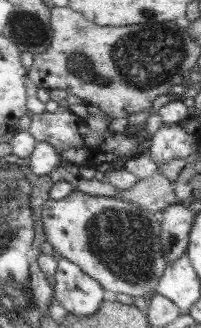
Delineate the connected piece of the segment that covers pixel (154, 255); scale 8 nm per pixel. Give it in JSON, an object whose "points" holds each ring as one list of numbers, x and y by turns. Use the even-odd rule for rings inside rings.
{"points":[[75,189,61,200,48,200,40,218,53,251,79,266,109,296,145,296,164,276,168,262,161,246,161,229,148,210,115,197,90,196]]}

